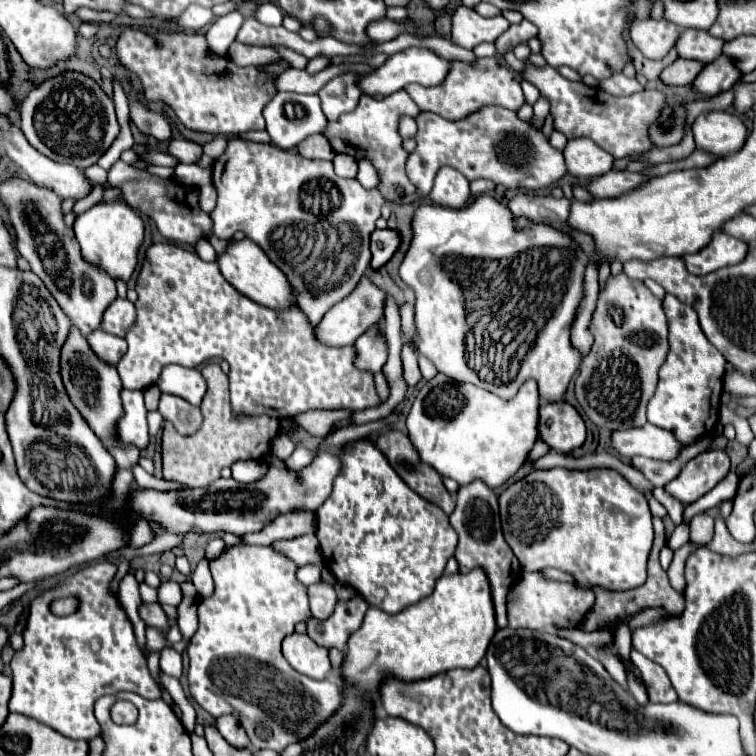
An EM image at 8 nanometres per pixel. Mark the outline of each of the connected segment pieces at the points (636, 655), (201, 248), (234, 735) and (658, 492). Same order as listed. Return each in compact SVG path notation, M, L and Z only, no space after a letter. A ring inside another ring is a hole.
M631 646L631 660L643 676L643 682L645 682L647 692L649 692L649 702L669 704L669 702L677 700L677 694L675 694L667 674L663 672L663 668L659 664L655 664L653 660L641 656L641 652L633 650L633 646Z
M205 240L197 242L195 252L197 252L197 254L201 254L201 258L203 258L203 260L209 260L209 262L215 262L215 260L217 260L217 252L215 252L215 250L213 250L213 246L211 246L209 242L205 242Z
M221 716L221 718L217 718L215 726L217 726L219 734L221 734L233 748L249 748L249 746L251 746L245 730L237 724L237 720L235 720L233 716Z
M655 488L655 490L653 490L653 496L665 506L665 510L667 510L669 518L675 522L675 526L681 524L681 520L683 520L683 508L685 508L685 506L683 506L679 500L671 498L663 488Z

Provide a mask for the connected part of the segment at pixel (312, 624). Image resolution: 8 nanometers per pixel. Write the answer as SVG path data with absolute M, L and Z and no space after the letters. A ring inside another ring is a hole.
M359 594L351 596L349 600L339 600L333 614L325 618L325 622L317 618L305 620L307 624L307 634L321 646L337 646L341 652L345 650L345 642L349 634L357 628L361 628L363 618L369 610L369 602L361 598ZM353 626L353 630L351 630Z

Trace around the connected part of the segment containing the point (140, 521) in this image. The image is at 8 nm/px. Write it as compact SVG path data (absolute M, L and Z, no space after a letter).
M137 518L137 521L131 526L131 534L129 534L129 544L127 546L133 546L137 548L137 542L139 542L139 548L147 542L153 540L153 534L149 530L149 524L145 522L145 518Z

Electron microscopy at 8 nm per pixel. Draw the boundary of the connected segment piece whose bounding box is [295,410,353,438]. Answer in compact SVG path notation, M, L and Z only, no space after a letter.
M309 410L305 414L299 414L295 420L309 434L323 438L323 436L327 436L329 426L335 420L343 420L343 418L349 418L349 416L353 416L351 410Z

